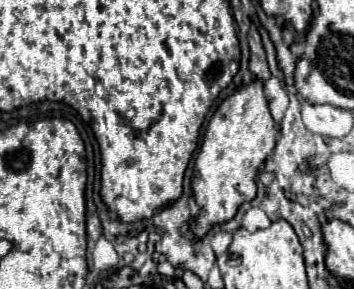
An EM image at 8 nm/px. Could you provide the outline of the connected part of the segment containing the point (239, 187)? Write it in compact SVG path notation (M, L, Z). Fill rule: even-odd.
M251 79L251 83L237 87L227 99L221 101L207 125L191 177L195 201L201 207L197 225L193 229L195 237L203 237L215 223L229 221L241 203L255 197L257 187L253 179L259 165L263 165L265 157L273 151L275 139L277 123L271 117L269 101L259 79Z

